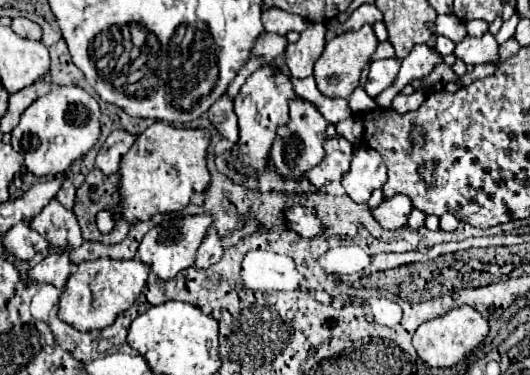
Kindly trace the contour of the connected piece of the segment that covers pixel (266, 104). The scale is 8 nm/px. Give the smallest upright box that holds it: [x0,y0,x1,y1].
[230,64,296,176]

